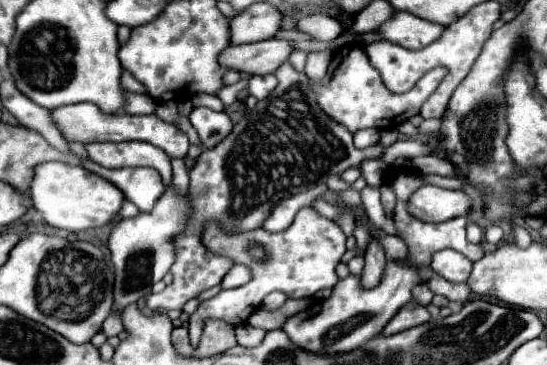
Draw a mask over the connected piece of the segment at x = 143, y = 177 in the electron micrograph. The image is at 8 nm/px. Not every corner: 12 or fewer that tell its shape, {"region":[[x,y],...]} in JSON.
{"region":[[83,168],[111,180],[141,212],[167,190],[155,168]]}

